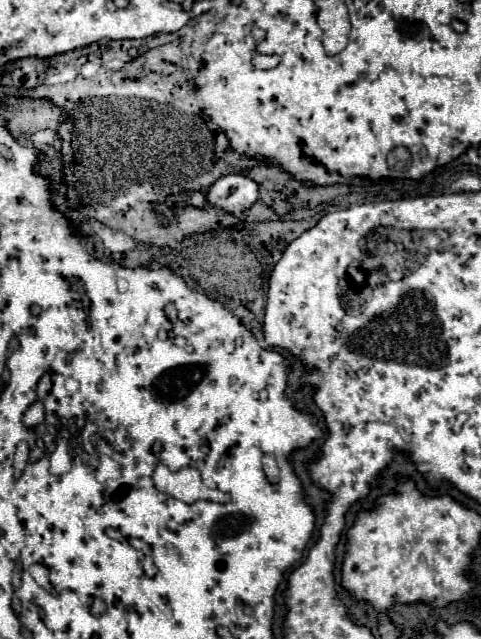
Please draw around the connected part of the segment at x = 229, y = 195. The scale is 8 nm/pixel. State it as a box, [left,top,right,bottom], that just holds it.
[167,174,259,212]

